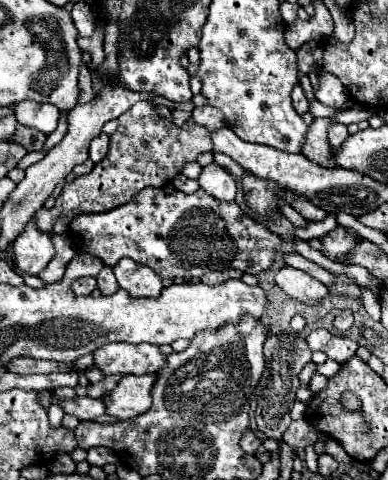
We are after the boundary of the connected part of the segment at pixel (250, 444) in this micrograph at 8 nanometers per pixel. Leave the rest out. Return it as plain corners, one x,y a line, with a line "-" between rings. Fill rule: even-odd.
248,429
248,431
242,435
242,441
240,441
240,445
242,445
242,449
244,449
246,453
256,453
256,451
258,451
258,447
262,445
262,441
254,437
252,429

